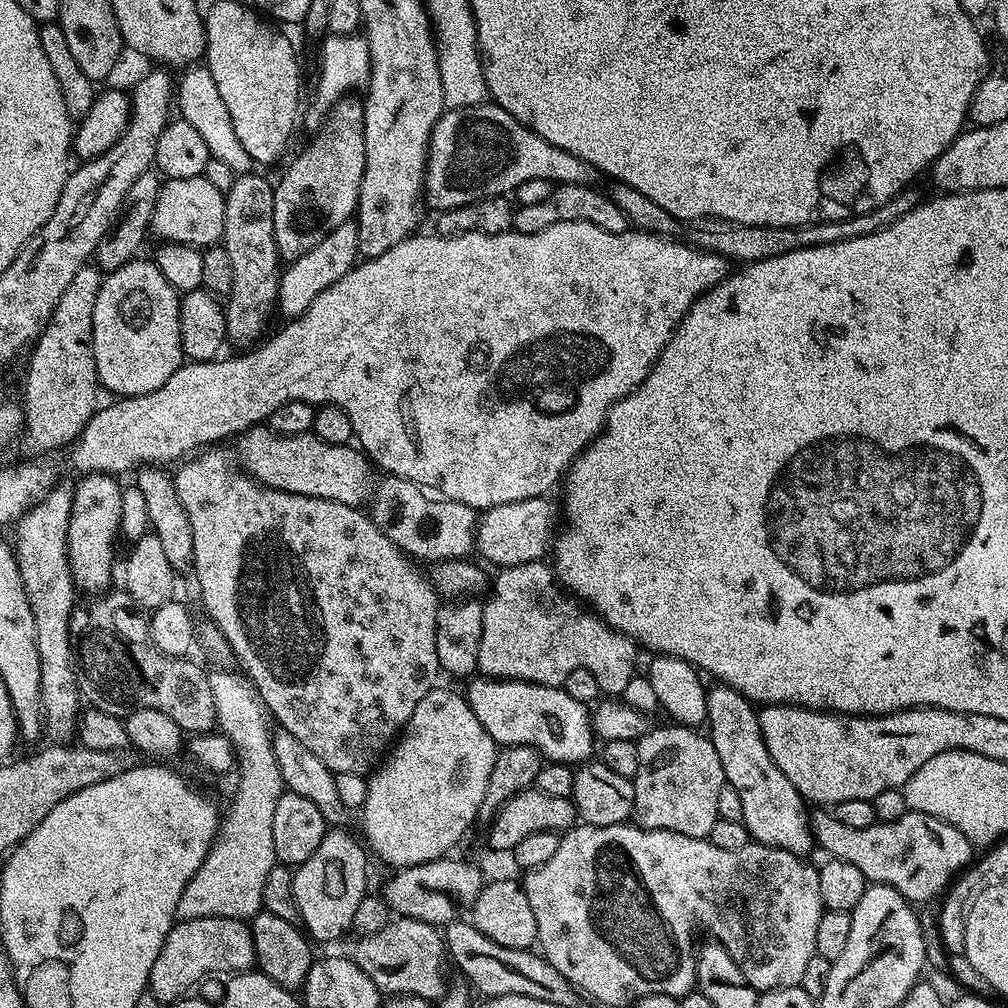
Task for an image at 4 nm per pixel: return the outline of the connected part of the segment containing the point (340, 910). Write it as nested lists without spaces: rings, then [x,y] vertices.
[[[336,826],[325,831],[322,842],[318,842],[318,850],[314,850],[314,854],[310,854],[310,858],[306,858],[306,862],[299,864],[292,874],[294,878],[292,897],[298,906],[299,923],[313,941],[336,940],[339,936],[349,935],[352,932],[354,909],[369,891],[368,860],[364,857],[365,845],[359,839],[356,841],[350,833],[343,832],[344,830],[343,827]]]

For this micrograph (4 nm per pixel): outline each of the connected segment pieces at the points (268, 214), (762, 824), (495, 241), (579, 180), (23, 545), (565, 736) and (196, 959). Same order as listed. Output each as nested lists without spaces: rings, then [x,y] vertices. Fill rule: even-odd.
[[[237,175],[224,198],[222,247],[230,254],[230,267],[234,269],[234,282],[224,304],[224,317],[227,339],[231,343],[233,340],[236,344],[244,344],[240,346],[255,345],[265,335],[264,327],[278,308],[276,295],[282,271],[282,261],[274,242],[273,185],[270,180],[268,184],[266,177],[256,175]]]
[[[719,682],[713,683],[707,693],[706,735],[714,750],[718,750],[718,762],[722,762],[726,783],[734,786],[738,798],[742,798],[742,820],[748,827],[749,837],[757,844],[807,857],[808,851],[814,848],[809,805],[794,782],[790,782],[790,778],[778,770],[774,758],[770,758],[770,750],[766,750],[762,738],[757,709],[751,700],[738,694],[738,690]]]
[[[558,222],[546,230],[538,230],[538,234],[522,234],[513,230],[502,234],[420,235],[410,235],[398,242],[398,246],[390,246],[386,254],[361,259],[346,274],[342,274],[334,286],[322,290],[322,294],[310,302],[301,316],[289,319],[285,328],[278,329],[272,337],[269,335],[255,350],[241,351],[244,352],[241,356],[232,356],[229,360],[217,358],[181,363],[180,368],[174,370],[162,386],[158,386],[158,390],[150,390],[150,394],[141,396],[116,398],[105,408],[104,405],[97,407],[80,437],[70,445],[72,464],[77,473],[121,474],[131,473],[141,466],[168,466],[171,460],[179,461],[205,446],[219,445],[227,436],[236,438],[250,428],[263,425],[279,407],[297,400],[313,406],[333,404],[341,408],[346,418],[350,418],[355,443],[379,471],[381,468],[381,473],[405,476],[410,482],[428,490],[441,488],[445,500],[457,500],[472,509],[483,510],[502,506],[506,502],[548,496],[551,488],[561,483],[576,457],[603,432],[612,405],[629,396],[646,379],[664,347],[671,342],[676,327],[692,309],[692,303],[715,284],[721,284],[730,274],[727,258],[704,252],[691,243],[683,244],[680,238],[656,236],[639,230],[610,234],[590,222]]]
[[[495,102],[475,104],[469,108],[448,108],[438,118],[428,143],[428,161],[424,171],[423,199],[429,209],[457,208],[470,202],[478,202],[487,196],[508,196],[515,193],[522,182],[530,182],[530,178],[551,180],[556,184],[595,185],[598,173],[594,166],[590,166],[590,162],[579,160],[574,154],[546,142],[527,126],[518,123]]]
[[[57,483],[44,493],[44,498],[29,508],[19,520],[15,521],[16,540],[14,551],[18,570],[22,574],[22,586],[26,586],[26,602],[34,613],[34,630],[38,630],[38,654],[42,666],[42,710],[44,711],[43,735],[49,736],[52,744],[72,744],[78,736],[78,721],[82,711],[82,697],[78,669],[74,663],[74,641],[70,634],[70,614],[78,603],[78,589],[68,565],[68,523],[72,517],[73,485]]]
[[[472,678],[467,684],[467,702],[498,746],[530,746],[539,750],[545,761],[569,766],[579,766],[591,757],[588,755],[592,752],[594,733],[589,709],[582,702],[574,702],[563,687],[491,678]]]
[[[221,916],[182,920],[173,924],[170,934],[166,934],[166,942],[162,942],[154,970],[150,970],[147,991],[152,992],[161,1005],[168,1006],[187,997],[191,993],[188,991],[207,972],[239,974],[249,971],[255,963],[252,929],[245,921]]]

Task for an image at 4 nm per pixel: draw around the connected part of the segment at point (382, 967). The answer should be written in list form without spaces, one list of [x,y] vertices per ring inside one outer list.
[[[402,916],[393,918],[386,926],[382,926],[382,930],[377,930],[369,936],[361,936],[355,942],[357,943],[356,953],[354,953],[356,965],[362,970],[362,974],[366,974],[366,978],[370,978],[370,982],[374,982],[374,986],[380,993],[392,998],[420,996],[423,1000],[439,1002],[448,991],[449,981],[444,981],[445,940],[437,925]]]

